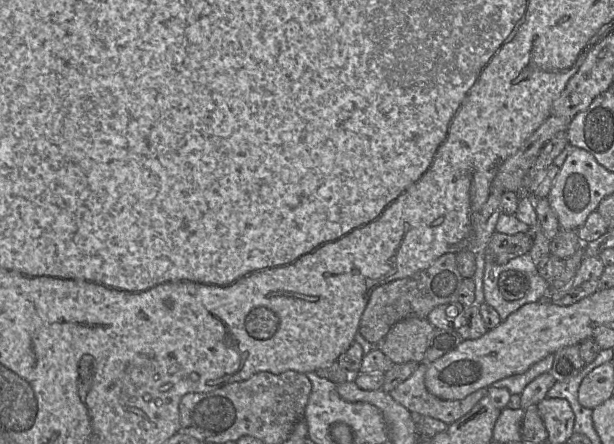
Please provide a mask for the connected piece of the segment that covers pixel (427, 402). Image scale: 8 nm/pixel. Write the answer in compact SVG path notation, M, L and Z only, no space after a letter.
M419 363L410 377L389 392L412 415L429 416L449 425L462 418L478 401L487 396L487 388L480 388L461 400L444 400L434 396L425 386L428 364Z

